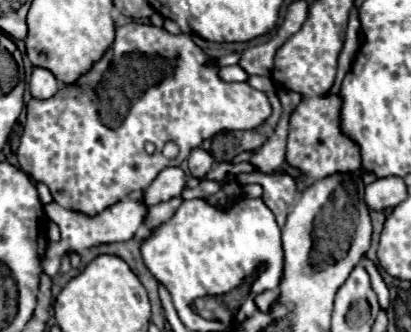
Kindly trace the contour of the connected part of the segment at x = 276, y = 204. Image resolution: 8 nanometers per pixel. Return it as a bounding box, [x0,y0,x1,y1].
[236,170,298,228]

